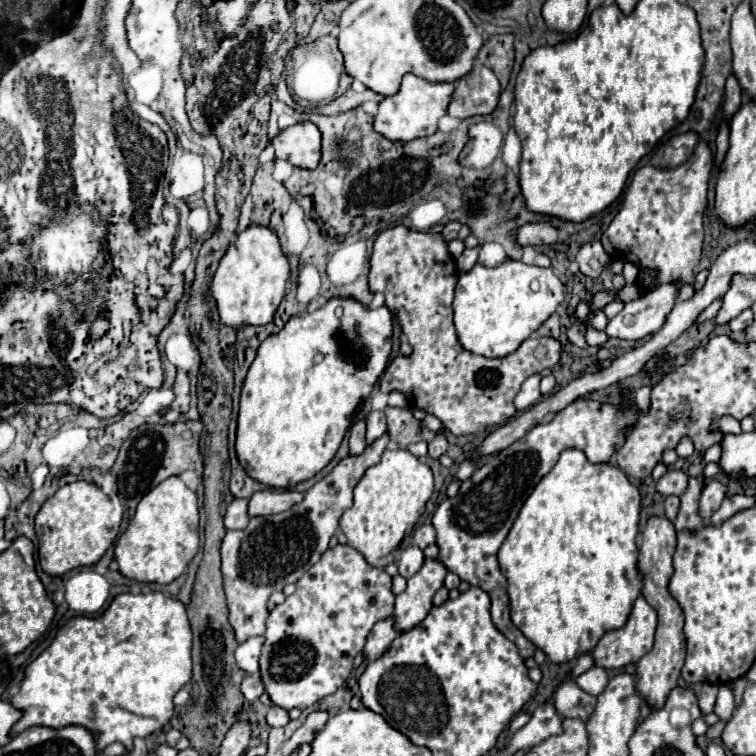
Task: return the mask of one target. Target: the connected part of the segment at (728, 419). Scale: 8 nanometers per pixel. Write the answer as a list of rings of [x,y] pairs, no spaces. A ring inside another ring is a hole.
[[[722,416],[710,424],[712,432],[722,432],[722,434],[738,434],[740,432],[740,422],[732,416]]]

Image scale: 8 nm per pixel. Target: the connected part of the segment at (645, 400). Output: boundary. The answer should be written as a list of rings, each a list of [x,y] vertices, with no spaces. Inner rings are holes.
[[[642,386],[640,390],[634,392],[634,402],[640,408],[640,412],[648,412],[650,406],[650,386]]]

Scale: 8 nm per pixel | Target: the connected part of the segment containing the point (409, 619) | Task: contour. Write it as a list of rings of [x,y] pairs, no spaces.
[[[424,560],[424,566],[408,580],[408,588],[396,596],[394,628],[408,632],[416,628],[432,608],[432,596],[442,588],[446,568],[438,560]]]

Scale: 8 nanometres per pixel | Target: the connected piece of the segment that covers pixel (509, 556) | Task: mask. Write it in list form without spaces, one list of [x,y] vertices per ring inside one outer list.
[[[564,450],[556,462],[556,466],[536,484],[534,492],[524,502],[508,538],[504,540],[498,562],[500,568],[508,580],[508,596],[510,596],[510,608],[512,608],[512,622],[520,628],[520,632],[536,646],[540,648],[550,662],[568,662],[576,658],[578,654],[588,654],[594,650],[598,640],[608,630],[618,630],[628,620],[628,614],[632,610],[634,600],[640,596],[642,590],[642,574],[638,570],[638,546],[636,546],[636,534],[638,534],[638,518],[640,518],[640,492],[636,486],[628,482],[628,476],[612,466],[612,464],[590,464],[580,450]]]

